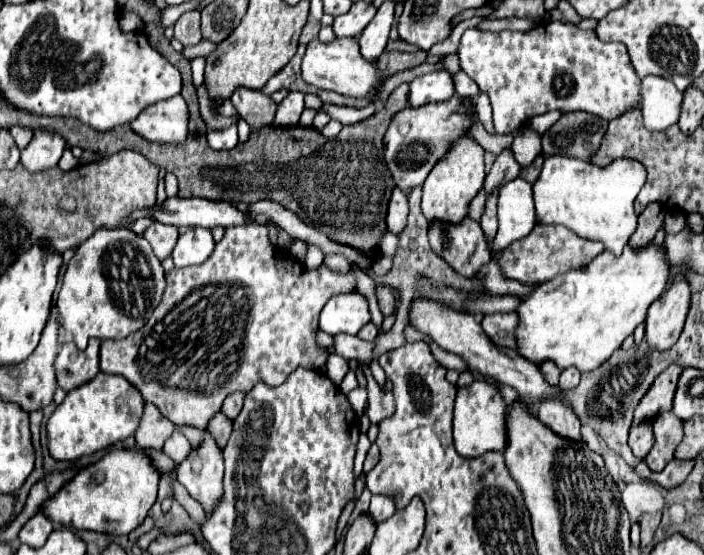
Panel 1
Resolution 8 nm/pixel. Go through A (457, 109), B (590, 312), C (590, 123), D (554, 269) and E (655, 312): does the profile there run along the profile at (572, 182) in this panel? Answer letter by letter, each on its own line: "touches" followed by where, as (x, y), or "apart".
A: apart
B: touches (614, 253)
C: touches (568, 155)
D: touches (574, 232)
E: apart

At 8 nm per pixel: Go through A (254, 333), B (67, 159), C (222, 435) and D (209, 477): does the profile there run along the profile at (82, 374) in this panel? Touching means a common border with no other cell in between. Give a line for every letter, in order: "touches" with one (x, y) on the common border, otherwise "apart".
A: touches (98, 356)
B: apart
C: apart
D: apart

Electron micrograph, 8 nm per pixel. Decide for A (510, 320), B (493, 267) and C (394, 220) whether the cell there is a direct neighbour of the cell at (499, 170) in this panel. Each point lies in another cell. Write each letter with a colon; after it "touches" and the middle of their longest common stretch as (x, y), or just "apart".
A: apart
B: apart
C: apart

